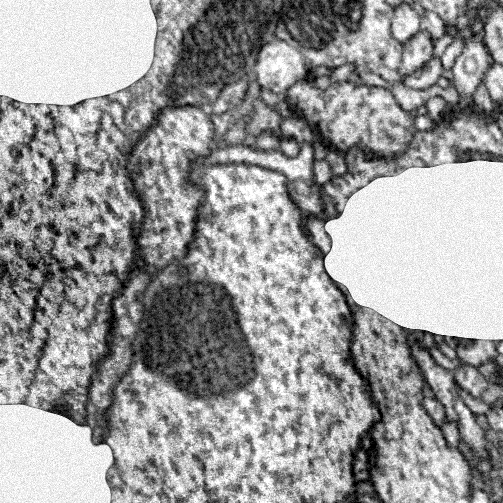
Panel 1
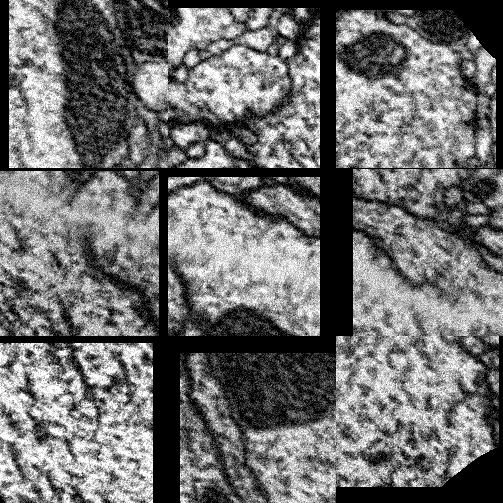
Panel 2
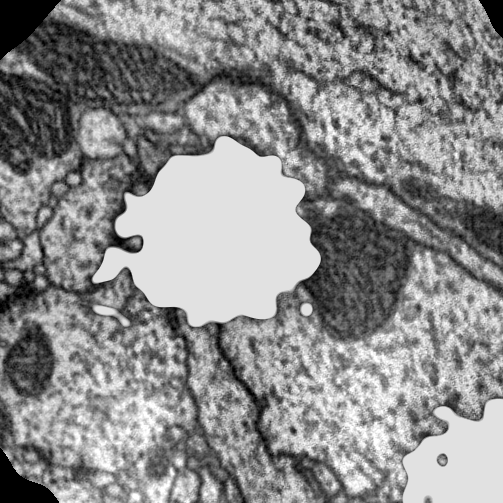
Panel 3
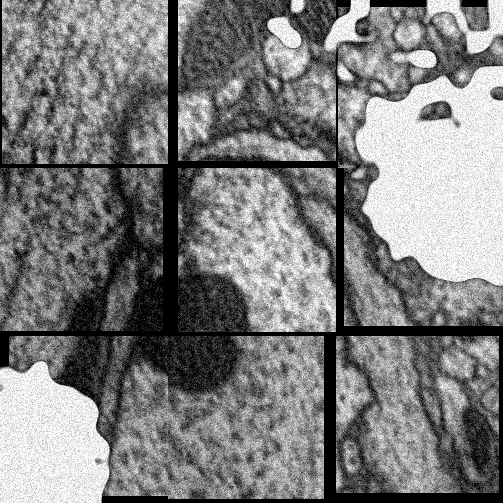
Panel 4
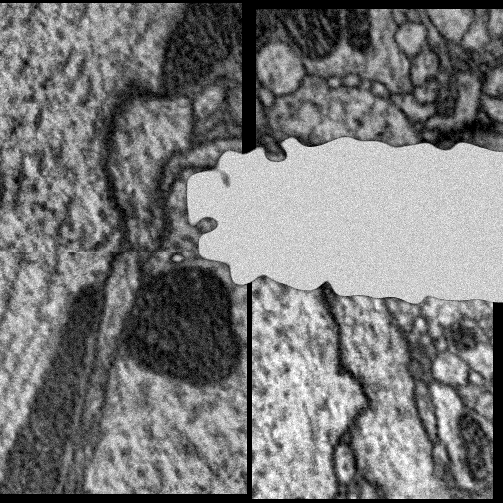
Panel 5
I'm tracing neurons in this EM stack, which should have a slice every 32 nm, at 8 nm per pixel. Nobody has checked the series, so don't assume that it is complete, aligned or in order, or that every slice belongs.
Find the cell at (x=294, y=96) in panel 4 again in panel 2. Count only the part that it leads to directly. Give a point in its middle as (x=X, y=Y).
(x=220, y=91)

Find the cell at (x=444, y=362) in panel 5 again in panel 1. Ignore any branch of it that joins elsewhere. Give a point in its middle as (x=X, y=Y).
(x=468, y=377)

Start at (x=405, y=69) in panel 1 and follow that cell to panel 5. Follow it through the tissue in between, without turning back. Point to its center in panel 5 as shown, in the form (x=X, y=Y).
(x=426, y=66)

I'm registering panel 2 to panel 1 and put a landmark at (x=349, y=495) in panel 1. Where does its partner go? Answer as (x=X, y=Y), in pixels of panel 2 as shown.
(x=481, y=370)

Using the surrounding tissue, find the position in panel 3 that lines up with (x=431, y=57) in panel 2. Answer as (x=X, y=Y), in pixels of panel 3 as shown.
(x=24, y=416)

